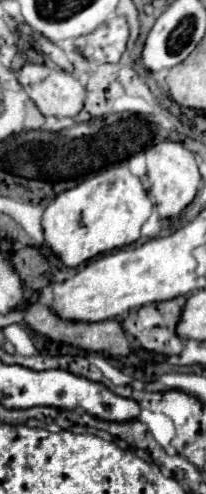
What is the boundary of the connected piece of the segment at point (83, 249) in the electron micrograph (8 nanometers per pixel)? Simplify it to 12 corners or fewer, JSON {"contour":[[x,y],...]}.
{"contour":[[115,166],[53,198],[65,266],[137,242],[153,202]]}

